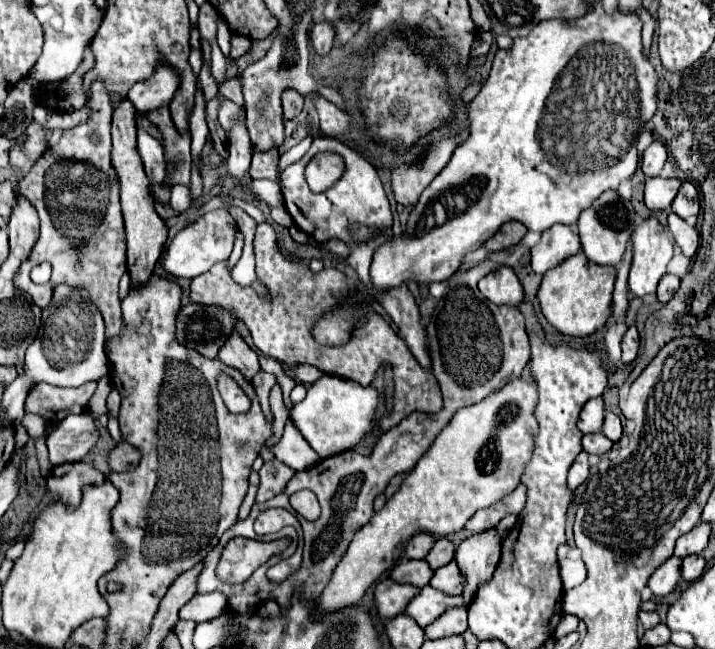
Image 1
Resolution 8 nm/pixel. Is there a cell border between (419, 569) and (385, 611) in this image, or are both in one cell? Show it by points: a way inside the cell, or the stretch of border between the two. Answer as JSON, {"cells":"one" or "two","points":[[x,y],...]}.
{"cells":"two","points":[[388,575],[395,582],[399,582],[399,584],[408,584],[411,586],[416,586],[418,589],[420,589]]}

